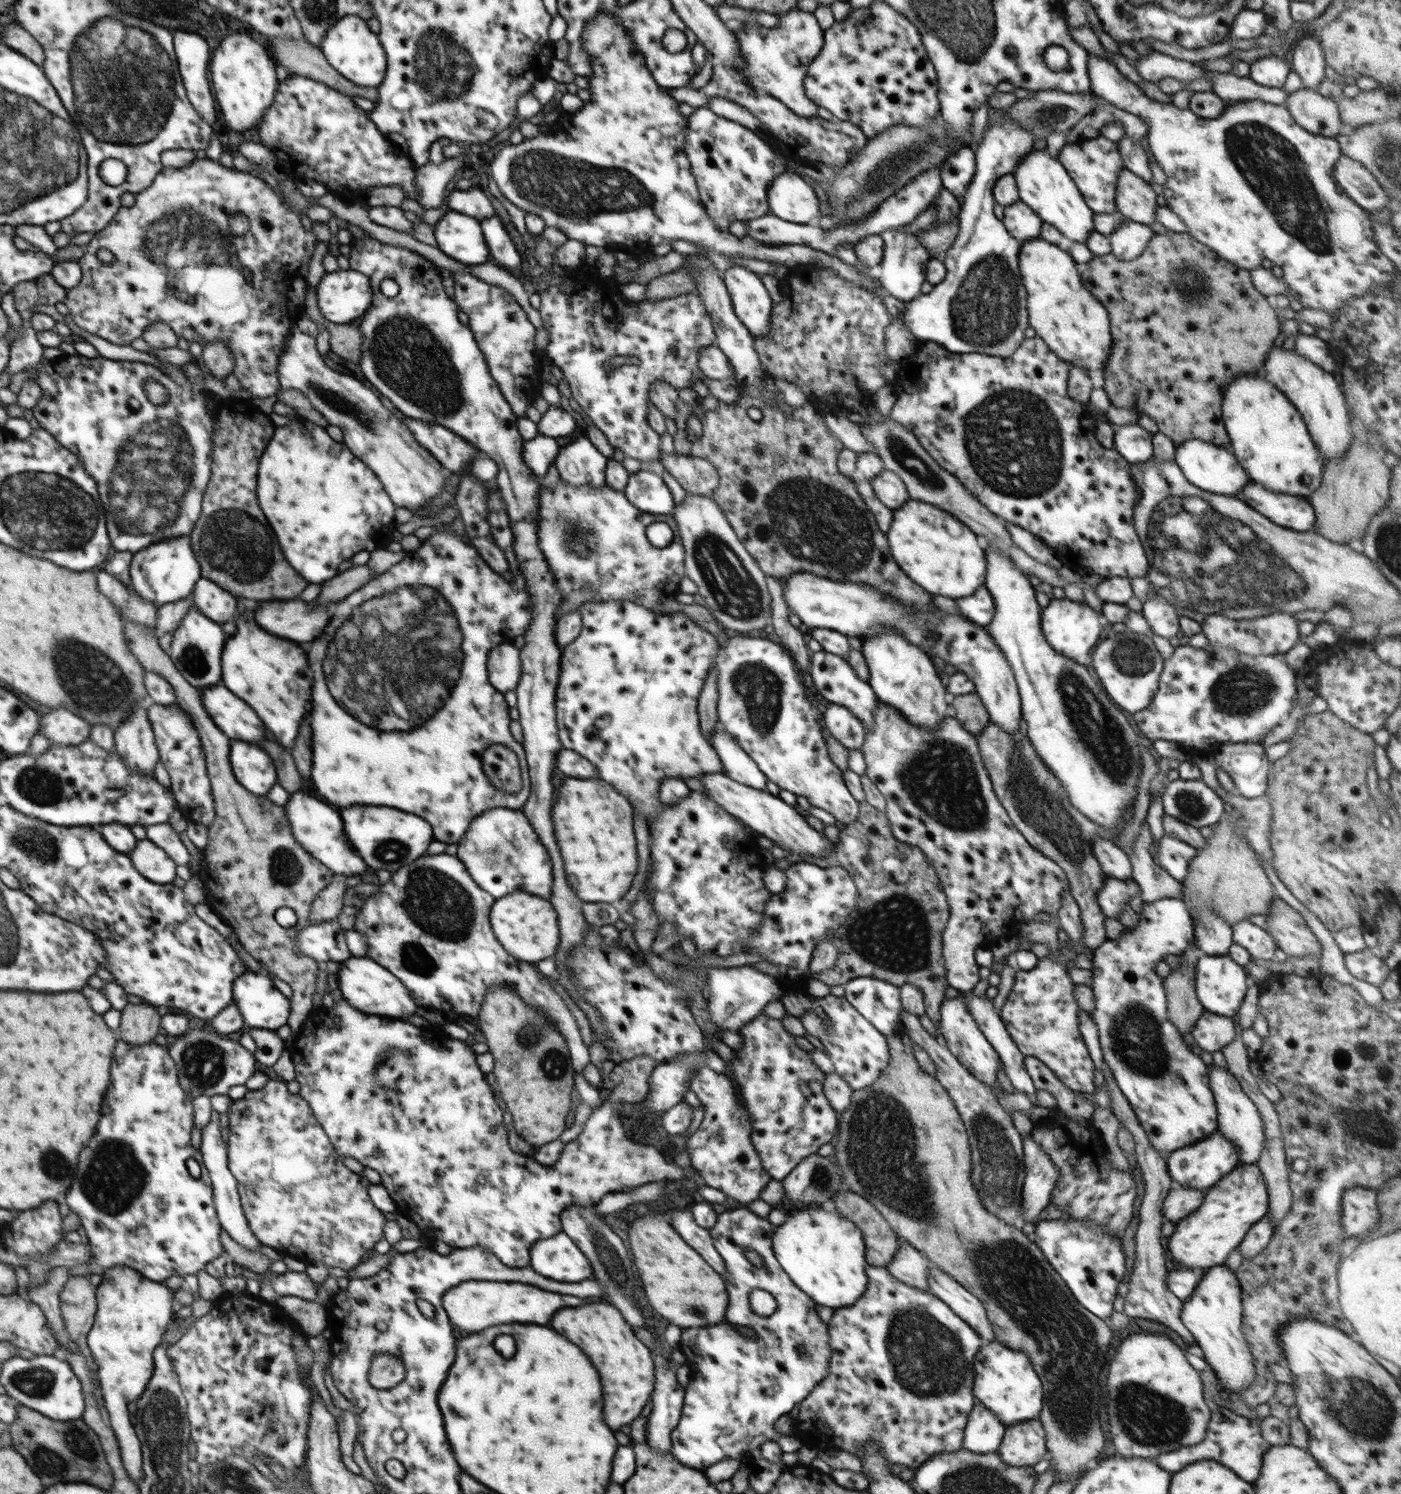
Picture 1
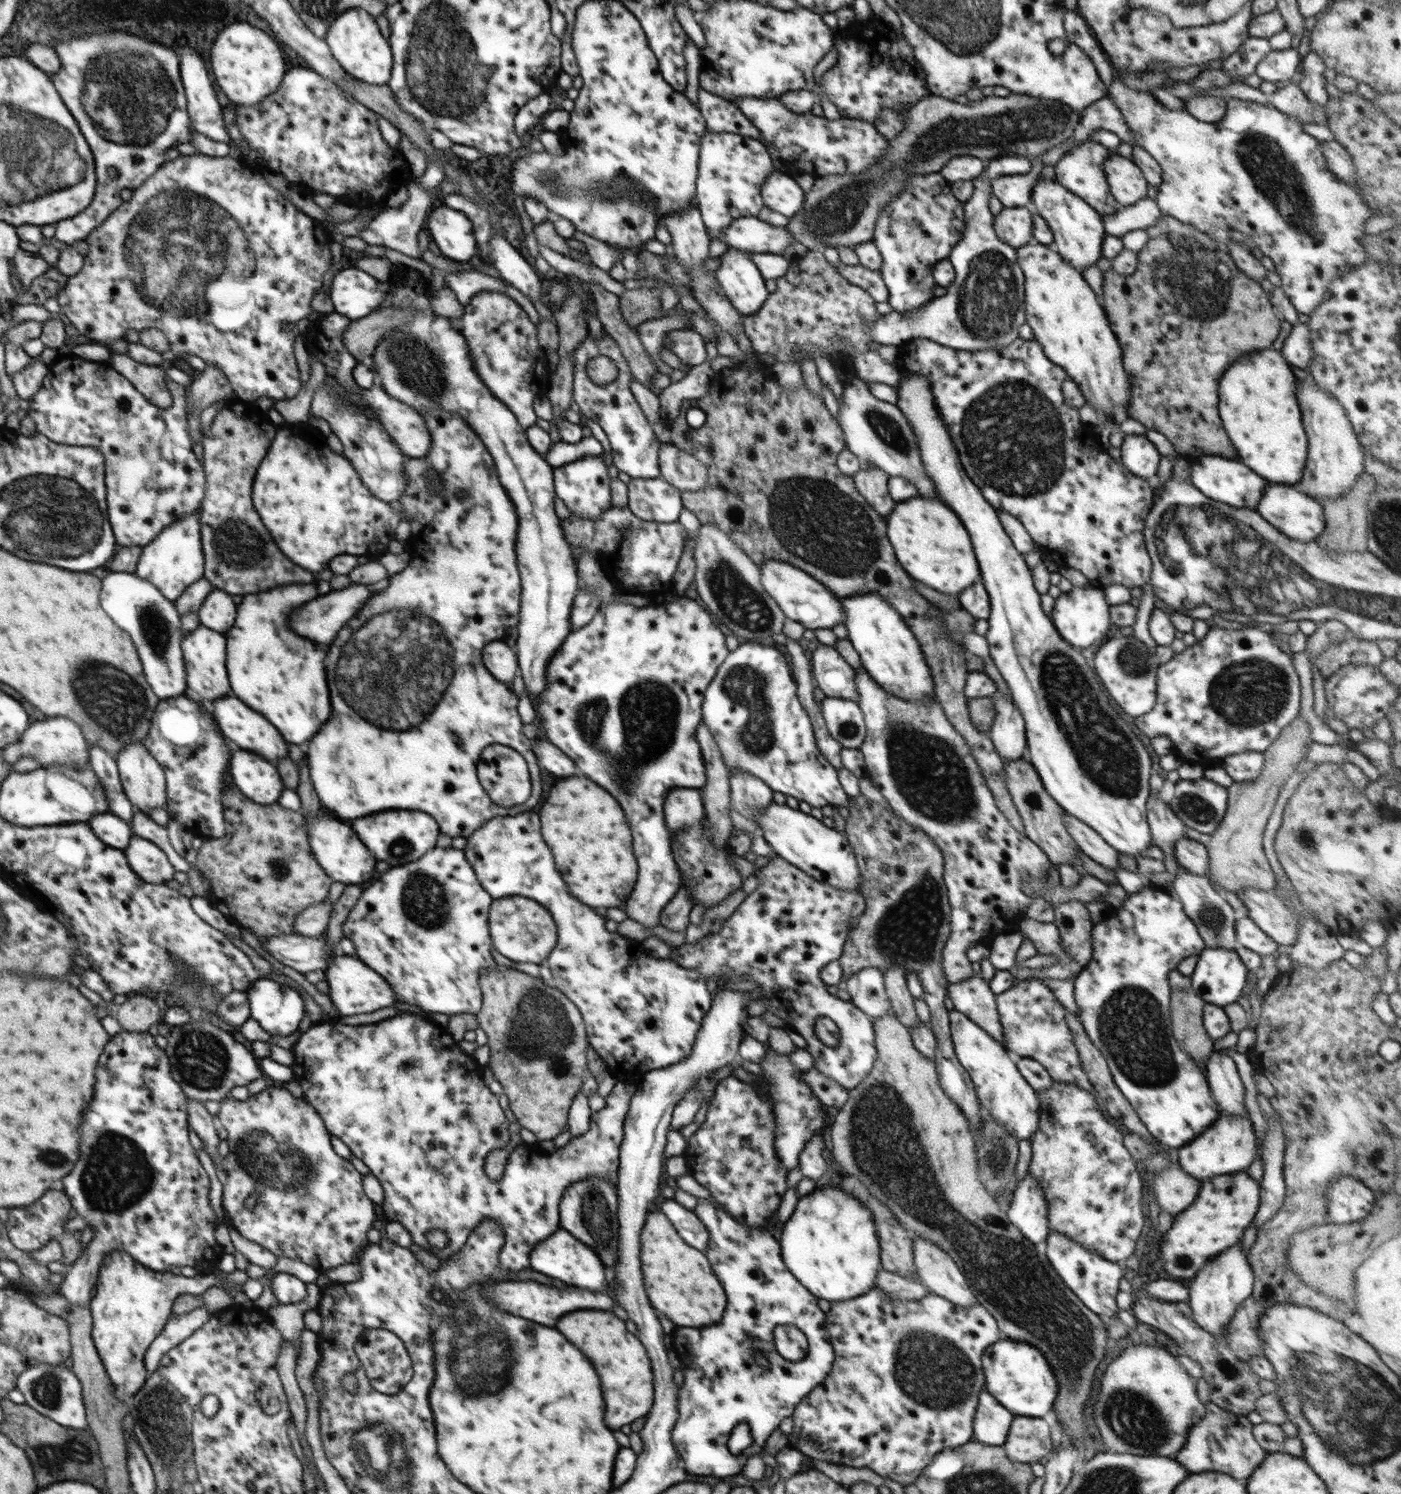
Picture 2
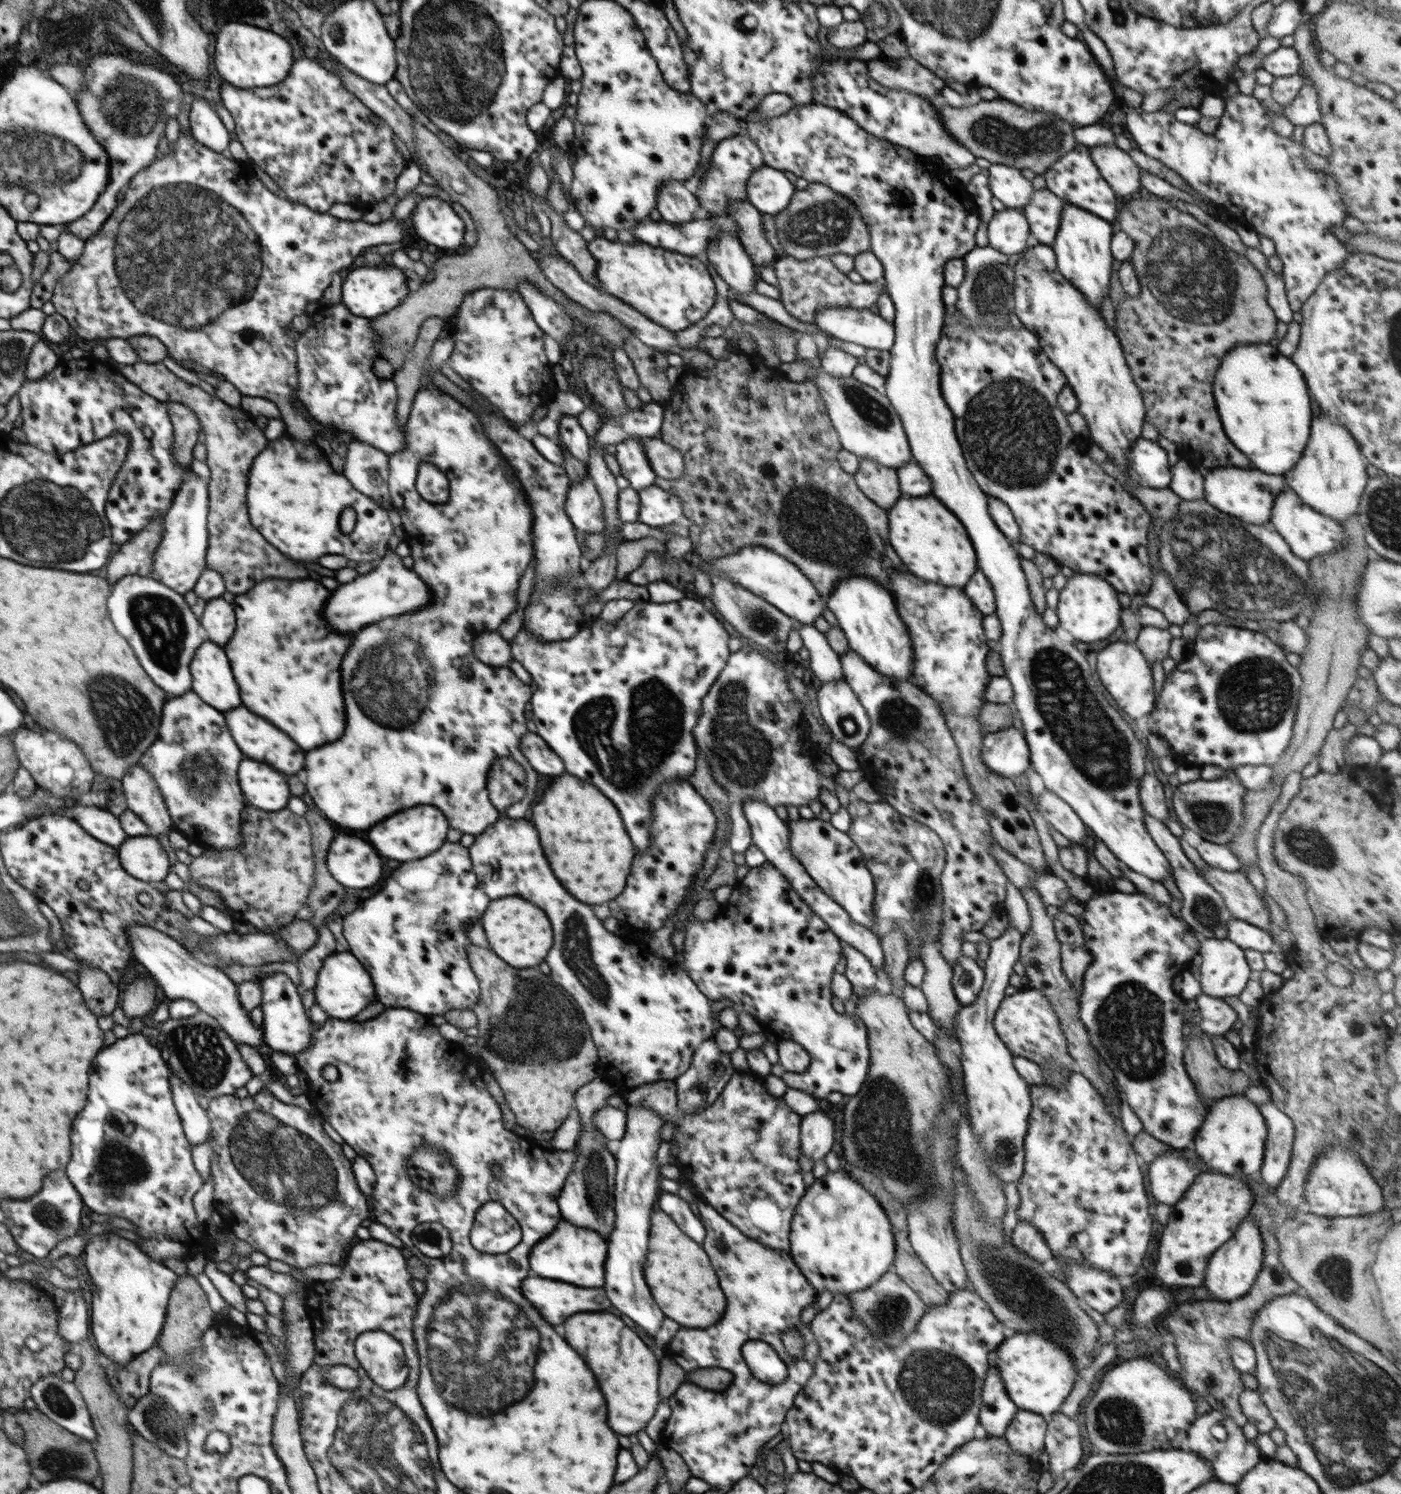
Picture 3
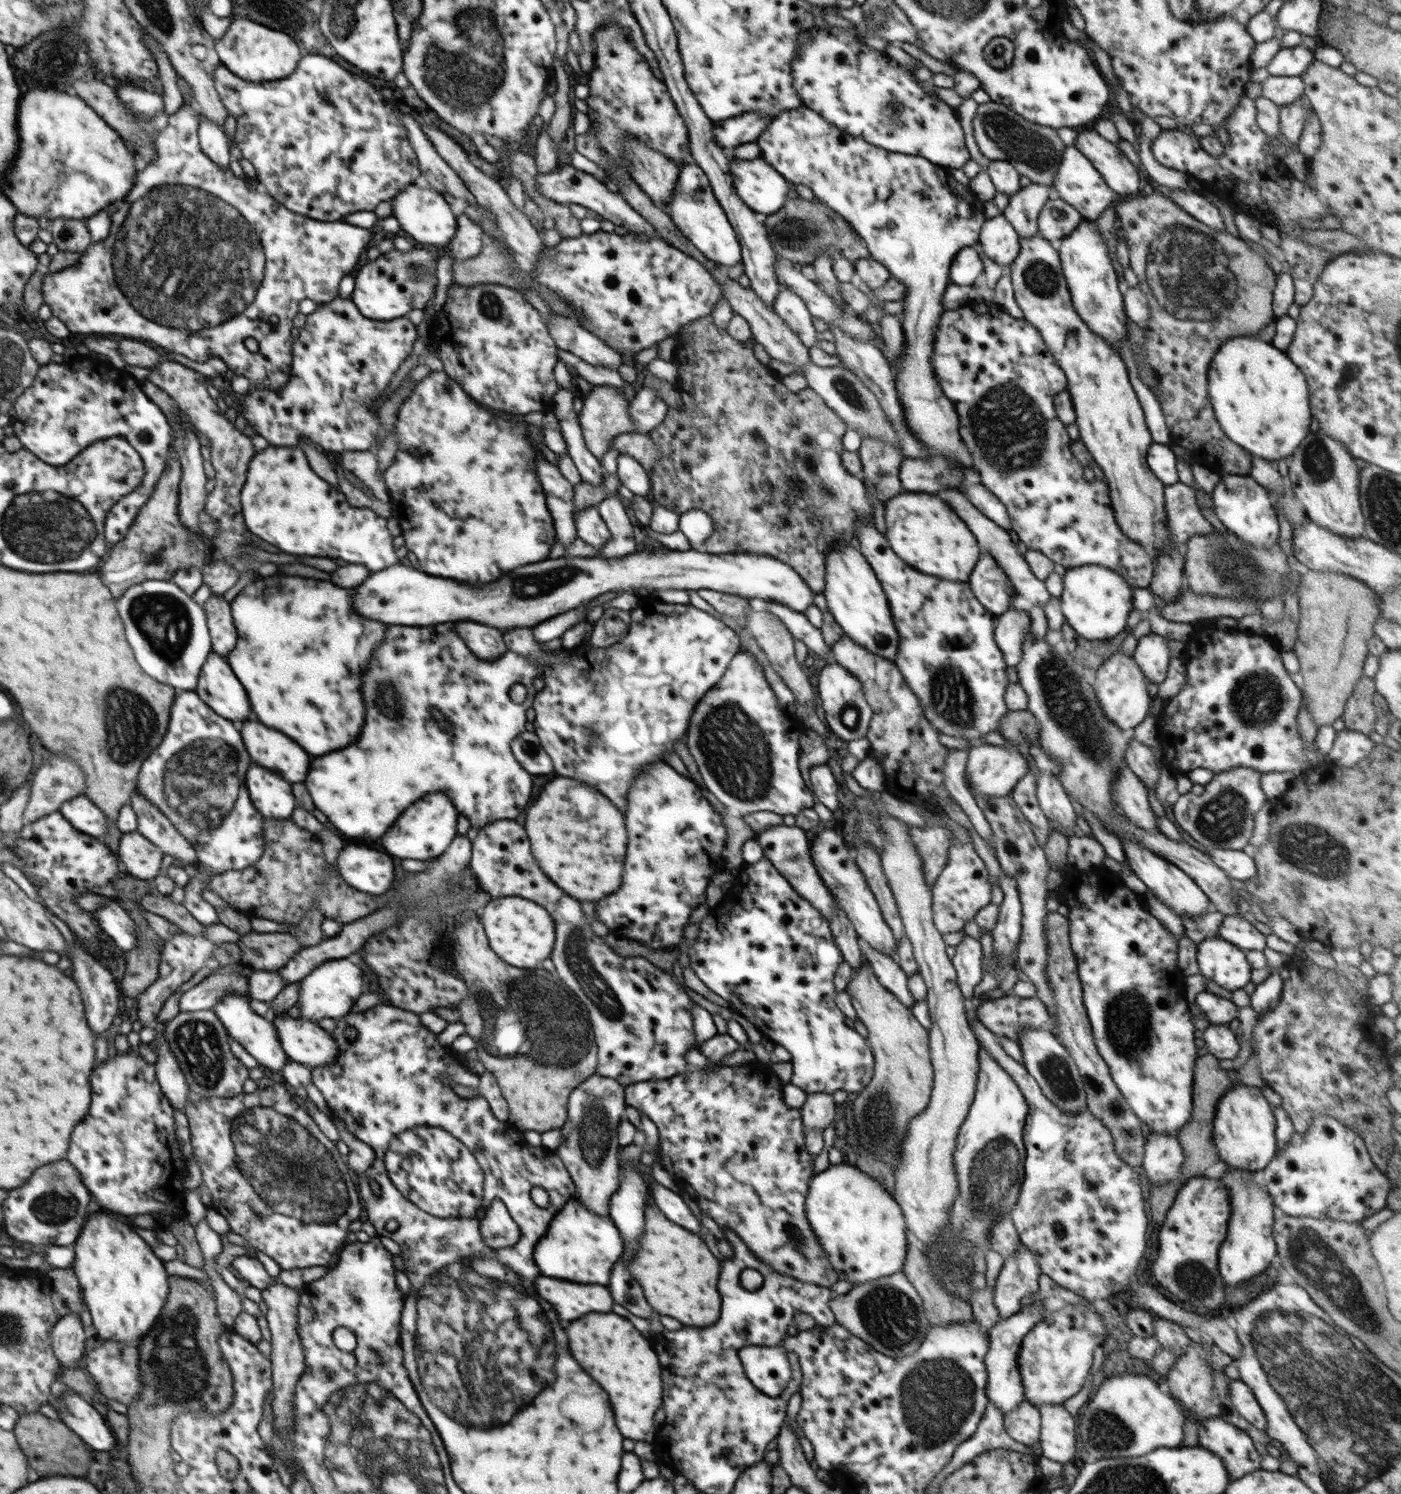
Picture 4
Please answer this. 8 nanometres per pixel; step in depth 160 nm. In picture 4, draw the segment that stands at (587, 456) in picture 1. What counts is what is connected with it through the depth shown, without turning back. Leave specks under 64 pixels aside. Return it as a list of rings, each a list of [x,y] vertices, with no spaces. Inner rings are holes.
[[[596,506],[576,508],[574,514],[578,538],[601,552],[602,547],[610,541],[610,532]]]

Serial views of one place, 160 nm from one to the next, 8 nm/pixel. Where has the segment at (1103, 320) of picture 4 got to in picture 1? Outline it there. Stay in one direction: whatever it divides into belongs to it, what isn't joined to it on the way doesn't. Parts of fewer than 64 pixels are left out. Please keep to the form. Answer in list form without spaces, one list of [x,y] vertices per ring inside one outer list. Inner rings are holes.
[[[1033,149],[1022,159],[1012,176],[1016,180],[1020,200],[1030,206],[1044,223],[1055,226],[1068,240],[1085,244],[1090,233],[1095,230],[1094,212],[1058,159],[1050,156],[1045,149]]]

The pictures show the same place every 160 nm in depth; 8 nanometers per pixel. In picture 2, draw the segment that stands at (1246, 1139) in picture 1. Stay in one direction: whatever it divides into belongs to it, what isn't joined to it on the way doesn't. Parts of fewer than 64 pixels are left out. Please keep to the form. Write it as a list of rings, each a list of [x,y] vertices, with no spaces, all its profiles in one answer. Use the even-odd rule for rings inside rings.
[[[1224,1050],[1213,1051],[1205,1076],[1222,1115],[1249,1116],[1244,1106],[1244,1084],[1234,1060]]]

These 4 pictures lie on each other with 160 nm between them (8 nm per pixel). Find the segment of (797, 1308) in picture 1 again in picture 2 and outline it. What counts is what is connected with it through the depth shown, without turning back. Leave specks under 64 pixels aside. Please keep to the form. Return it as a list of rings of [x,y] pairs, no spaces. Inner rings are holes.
[[[711,1200],[697,1203],[693,1211],[708,1229],[710,1244],[706,1256],[730,1302],[720,1324],[708,1324],[706,1328],[678,1328],[678,1342],[676,1330],[672,1332],[674,1352],[678,1350],[682,1360],[684,1384],[677,1392],[679,1411],[671,1439],[690,1475],[725,1478],[742,1473],[748,1458],[762,1452],[768,1437],[774,1429],[779,1428],[780,1422],[793,1415],[797,1404],[814,1387],[828,1381],[827,1374],[832,1368],[835,1350],[831,1343],[832,1336],[828,1334],[825,1312],[818,1306],[817,1298],[789,1272],[782,1258],[780,1241],[770,1231],[752,1228],[736,1220],[725,1209],[712,1204]],[[780,1324],[794,1324],[804,1332],[809,1349],[800,1361],[788,1361],[776,1351],[772,1332]],[[756,1353],[762,1353],[769,1360],[769,1366],[758,1364],[755,1361]],[[742,1422],[751,1428],[753,1442],[744,1452],[734,1455],[726,1444],[732,1429]]]

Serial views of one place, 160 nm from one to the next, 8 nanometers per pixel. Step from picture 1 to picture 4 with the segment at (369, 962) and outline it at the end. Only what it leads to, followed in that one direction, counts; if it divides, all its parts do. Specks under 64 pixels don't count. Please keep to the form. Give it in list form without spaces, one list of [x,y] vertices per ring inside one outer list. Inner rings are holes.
[[[355,957],[326,961],[298,983],[296,1006],[300,1008],[300,1018],[314,1021],[316,1024],[321,1019],[335,1021],[350,1015],[350,1010],[357,1006],[360,996],[367,993],[367,980],[363,978],[362,969],[357,965]]]

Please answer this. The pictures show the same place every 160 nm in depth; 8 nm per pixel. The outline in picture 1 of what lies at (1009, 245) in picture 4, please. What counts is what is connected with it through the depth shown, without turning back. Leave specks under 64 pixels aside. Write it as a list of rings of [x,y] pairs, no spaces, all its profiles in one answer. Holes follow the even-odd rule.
[[[1021,200],[1004,207],[1001,221],[1005,224],[1006,230],[1021,242],[1038,237],[1044,224],[1038,214]]]

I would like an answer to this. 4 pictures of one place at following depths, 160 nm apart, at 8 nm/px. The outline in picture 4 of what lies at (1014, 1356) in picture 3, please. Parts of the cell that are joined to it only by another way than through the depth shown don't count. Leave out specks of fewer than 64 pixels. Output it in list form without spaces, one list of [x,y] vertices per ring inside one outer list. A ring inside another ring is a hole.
[[[1068,1304],[1047,1315],[1022,1339],[1019,1371],[1023,1378],[1025,1400],[1035,1407],[1041,1404],[1063,1405],[1078,1394],[1089,1378],[1094,1350],[1107,1339],[1101,1316],[1088,1305]]]

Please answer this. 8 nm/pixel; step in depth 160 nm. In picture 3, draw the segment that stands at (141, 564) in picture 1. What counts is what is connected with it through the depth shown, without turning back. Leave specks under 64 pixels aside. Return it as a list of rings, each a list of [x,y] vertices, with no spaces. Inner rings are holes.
[[[192,473],[177,490],[173,506],[163,516],[164,536],[156,553],[153,565],[154,580],[168,585],[180,595],[191,592],[200,579],[202,571],[207,568],[205,557],[208,549],[207,515],[209,513],[208,481]]]

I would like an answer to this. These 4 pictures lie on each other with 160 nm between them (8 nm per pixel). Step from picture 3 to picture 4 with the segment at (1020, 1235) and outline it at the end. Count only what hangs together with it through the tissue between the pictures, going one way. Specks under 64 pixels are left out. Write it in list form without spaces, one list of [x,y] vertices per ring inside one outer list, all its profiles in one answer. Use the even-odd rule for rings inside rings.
[[[1021,1244],[1021,1248],[1003,1262],[993,1290],[1000,1319],[1021,1313],[1025,1303],[1038,1292],[1038,1280],[1042,1272],[1036,1256]]]

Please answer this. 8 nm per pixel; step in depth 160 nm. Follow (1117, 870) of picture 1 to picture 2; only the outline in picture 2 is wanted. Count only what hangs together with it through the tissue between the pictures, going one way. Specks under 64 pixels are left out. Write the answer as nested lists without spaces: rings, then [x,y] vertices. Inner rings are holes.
[[[1066,813],[1063,816],[1066,830],[1076,841],[1079,849],[1087,854],[1094,862],[1098,862],[1114,872],[1120,867],[1118,852],[1110,843],[1106,842],[1093,828]]]

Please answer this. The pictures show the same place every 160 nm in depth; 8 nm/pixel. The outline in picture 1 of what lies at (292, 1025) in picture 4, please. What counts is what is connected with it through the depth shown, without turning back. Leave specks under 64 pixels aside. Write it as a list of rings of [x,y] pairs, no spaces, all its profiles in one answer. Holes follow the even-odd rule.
[[[248,970],[234,979],[232,1004],[242,1014],[245,1029],[278,1031],[290,1017],[290,1000],[263,972]]]

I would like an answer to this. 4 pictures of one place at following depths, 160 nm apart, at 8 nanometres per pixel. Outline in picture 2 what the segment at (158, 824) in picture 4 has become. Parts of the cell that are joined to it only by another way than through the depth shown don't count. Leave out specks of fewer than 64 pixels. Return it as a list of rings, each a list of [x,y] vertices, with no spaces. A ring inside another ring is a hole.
[[[140,740],[126,744],[115,757],[123,791],[128,801],[145,812],[151,808],[166,808],[168,783],[165,769]]]

